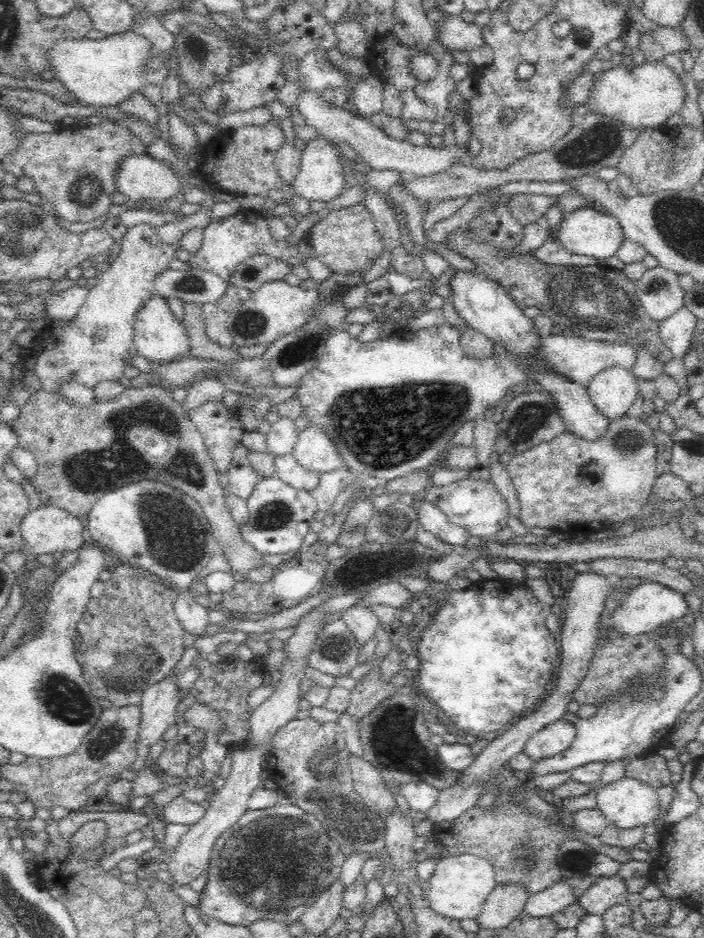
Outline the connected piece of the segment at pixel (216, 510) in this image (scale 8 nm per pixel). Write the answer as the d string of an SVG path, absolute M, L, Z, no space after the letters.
M157 386L128 387L114 400L97 401L92 406L74 406L56 392L41 391L32 394L24 406L20 406L19 417L10 422L18 435L18 447L22 447L34 454L37 462L37 473L32 480L34 489L44 506L51 504L62 508L81 519L92 510L92 506L106 492L124 487L126 484L138 482L142 478L150 478L156 482L163 482L174 487L176 491L184 493L192 501L196 501L204 511L216 536L218 551L224 554L231 570L240 579L253 577L258 568L265 565L264 557L254 550L241 537L238 523L230 516L225 505L224 486L219 479L219 472L208 454L204 439L194 423L188 418L188 411L184 403L178 403L172 392Z

